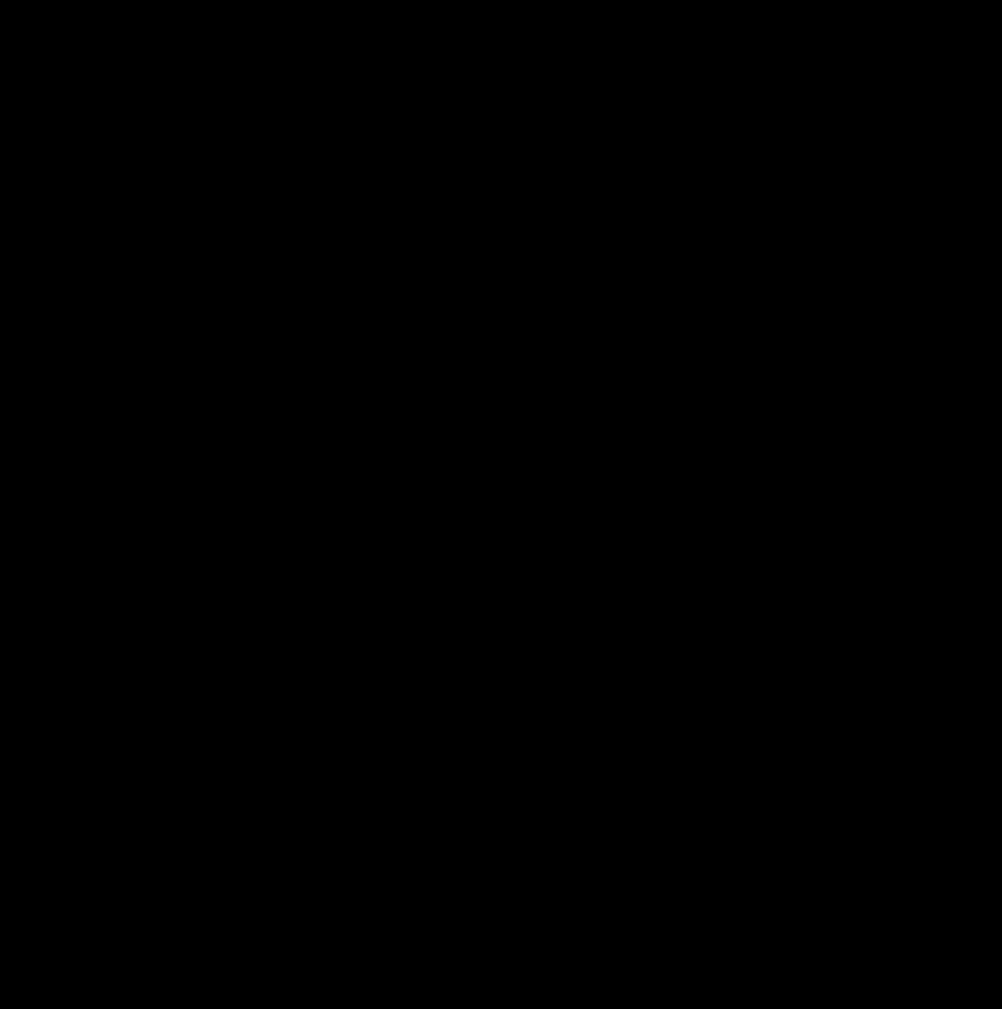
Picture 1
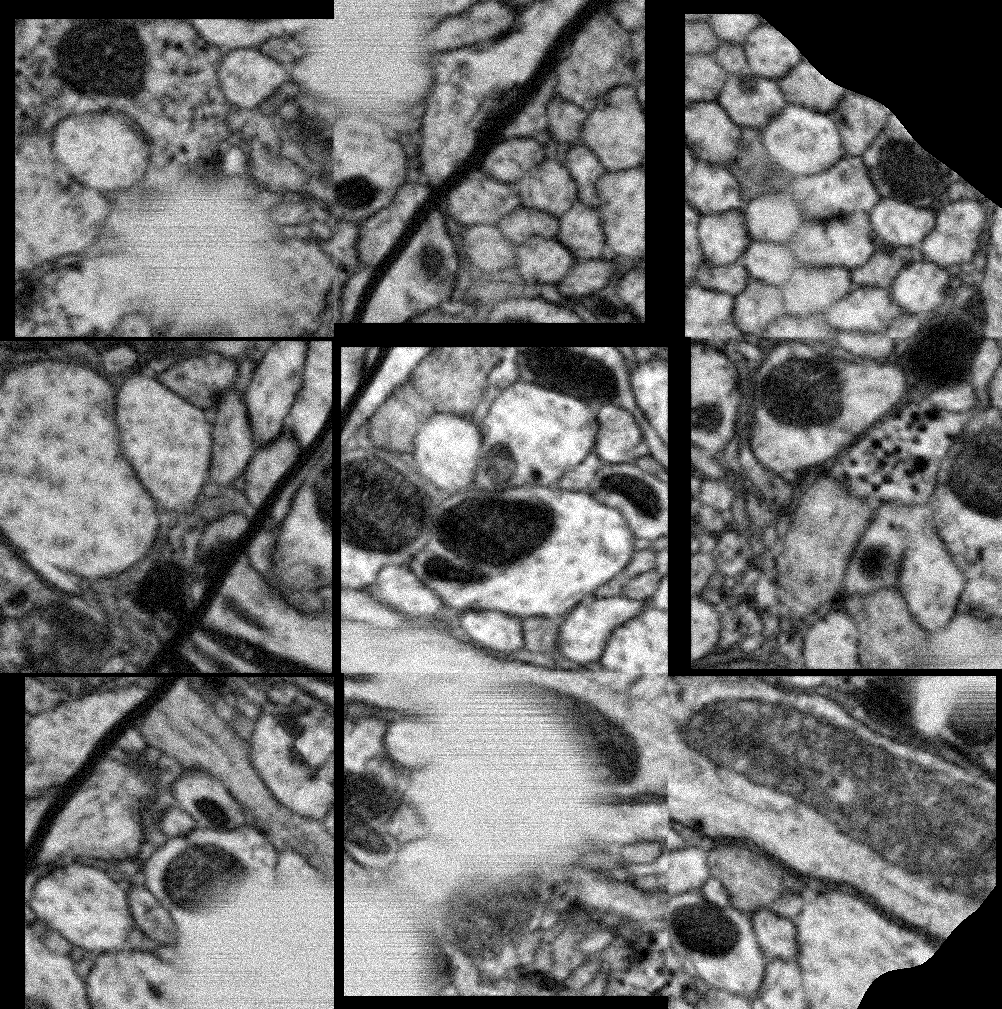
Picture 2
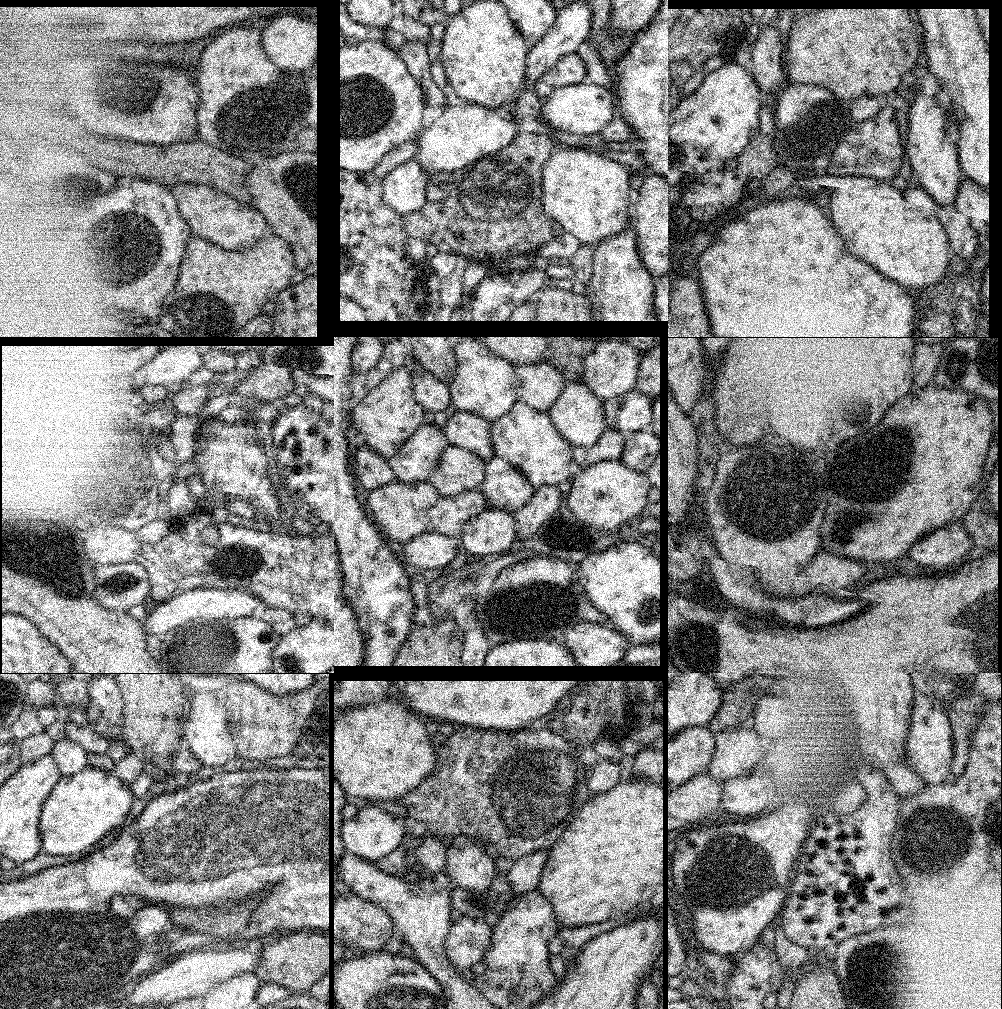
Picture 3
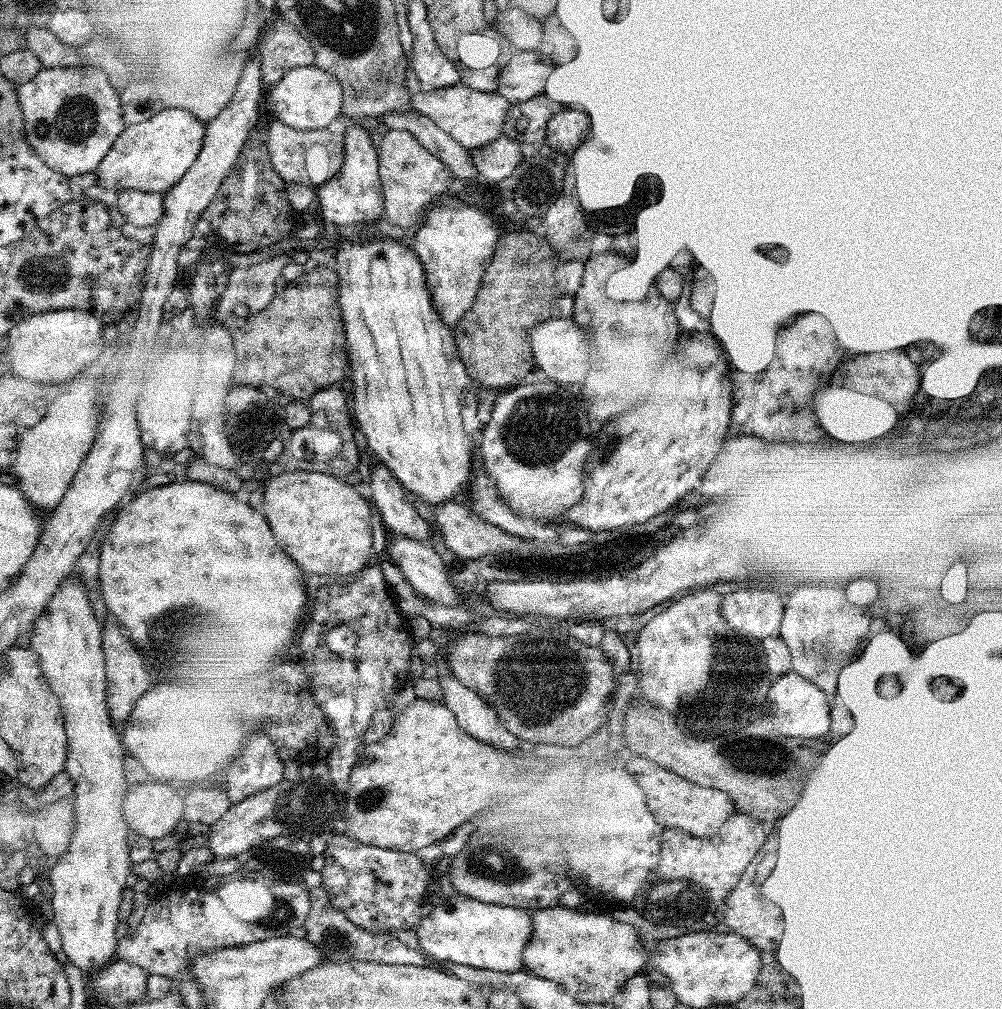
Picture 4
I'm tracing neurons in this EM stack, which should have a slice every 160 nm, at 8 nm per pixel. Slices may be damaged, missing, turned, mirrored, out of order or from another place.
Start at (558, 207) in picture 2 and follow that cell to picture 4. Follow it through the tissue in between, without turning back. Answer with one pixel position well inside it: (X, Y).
(530, 73)

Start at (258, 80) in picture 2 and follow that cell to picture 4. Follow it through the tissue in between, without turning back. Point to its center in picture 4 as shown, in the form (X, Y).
(144, 209)

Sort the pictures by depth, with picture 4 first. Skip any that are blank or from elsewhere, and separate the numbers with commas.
4, 3, 2

